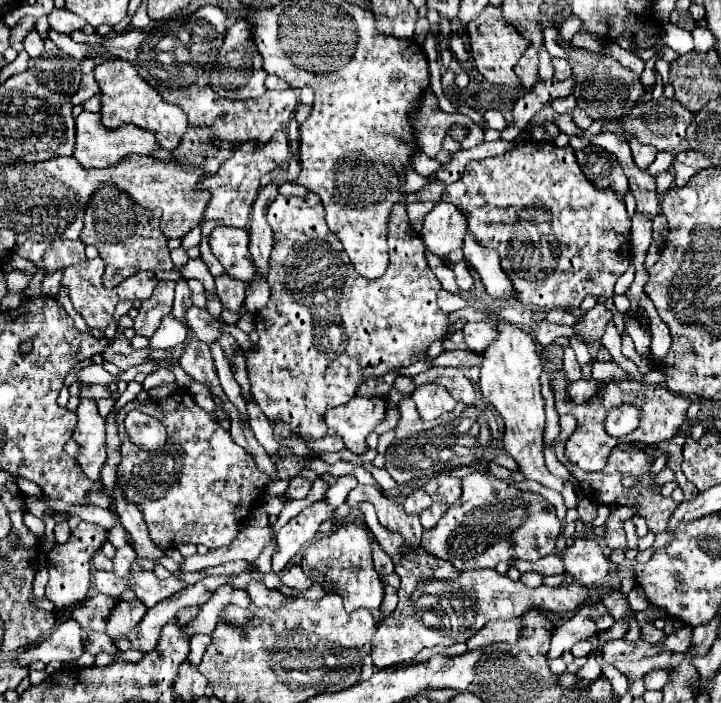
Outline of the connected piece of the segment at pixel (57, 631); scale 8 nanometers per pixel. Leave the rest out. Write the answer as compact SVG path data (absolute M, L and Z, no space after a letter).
M69 618L69 620L59 622L47 640L19 652L19 664L29 666L35 660L41 660L45 664L55 662L55 660L71 662L83 654L85 642L87 642L85 630L73 618Z

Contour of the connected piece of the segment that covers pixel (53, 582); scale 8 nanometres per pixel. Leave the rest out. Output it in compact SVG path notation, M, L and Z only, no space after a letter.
M79 522L79 526L73 530L71 540L65 544L57 544L49 554L49 582L45 588L47 600L55 604L55 616L63 616L71 610L71 606L77 606L87 598L87 592L91 588L91 556L107 542L109 534L99 524Z

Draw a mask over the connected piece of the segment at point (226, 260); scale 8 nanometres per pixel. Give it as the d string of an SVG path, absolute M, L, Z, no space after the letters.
M219 226L209 236L209 246L225 272L249 282L253 278L253 258L249 252L249 232L245 228Z

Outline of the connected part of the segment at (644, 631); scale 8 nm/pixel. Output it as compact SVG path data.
M643 624L643 626L641 626L641 640L645 640L645 642L655 644L655 642L659 642L663 636L665 636L665 634L663 634L661 630L657 630L653 624Z

